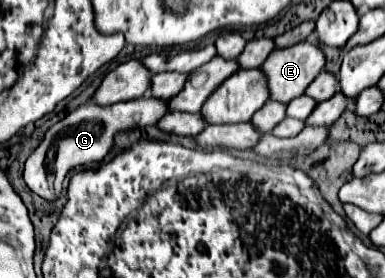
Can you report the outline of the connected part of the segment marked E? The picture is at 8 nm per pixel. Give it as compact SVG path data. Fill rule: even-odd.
M309 41L287 49L275 49L261 65L269 79L271 99L289 103L291 99L303 95L307 85L311 85L311 81L325 69L325 63L325 53Z

